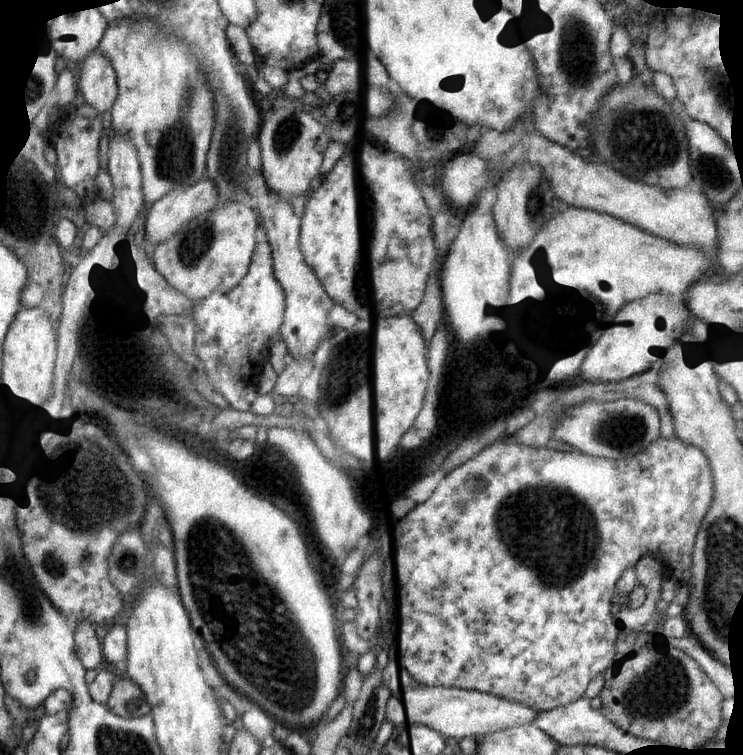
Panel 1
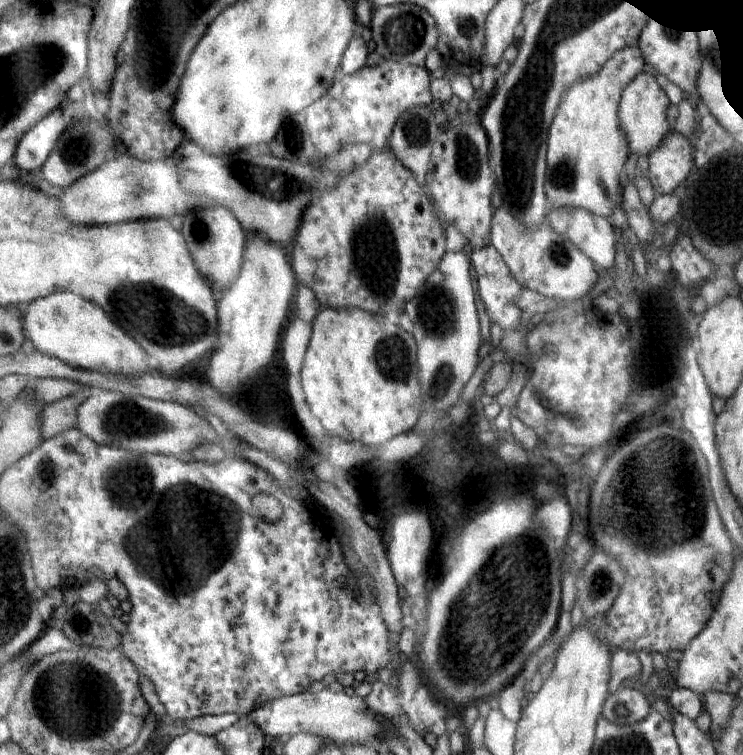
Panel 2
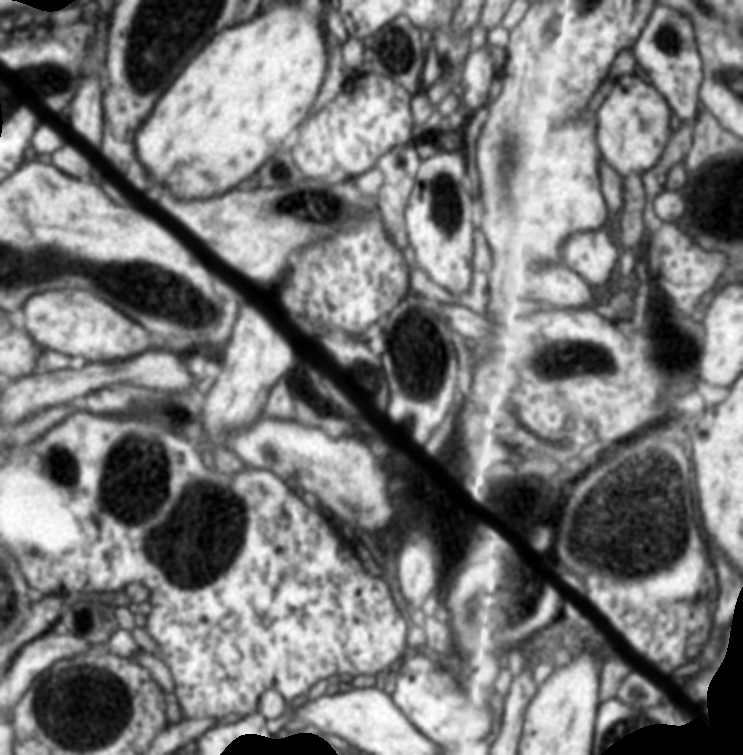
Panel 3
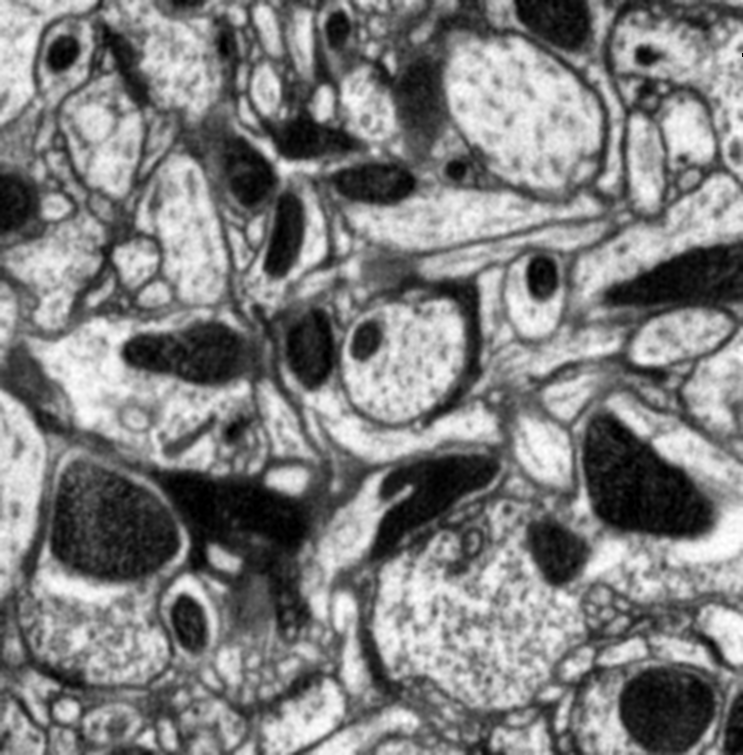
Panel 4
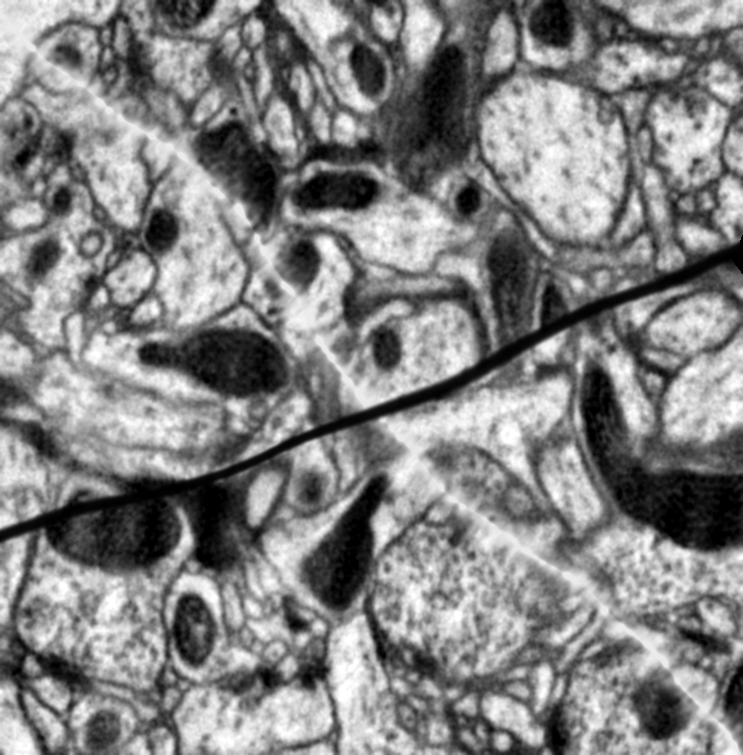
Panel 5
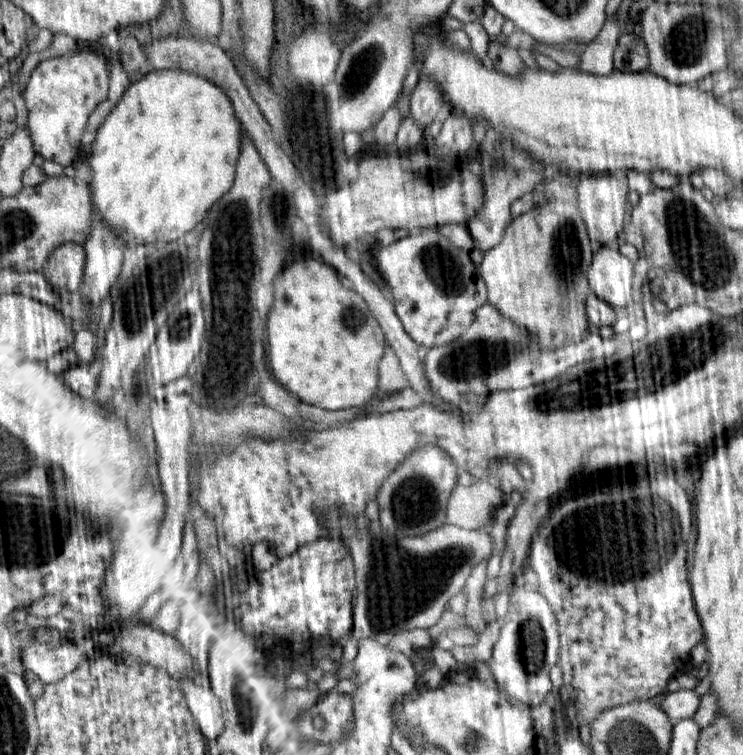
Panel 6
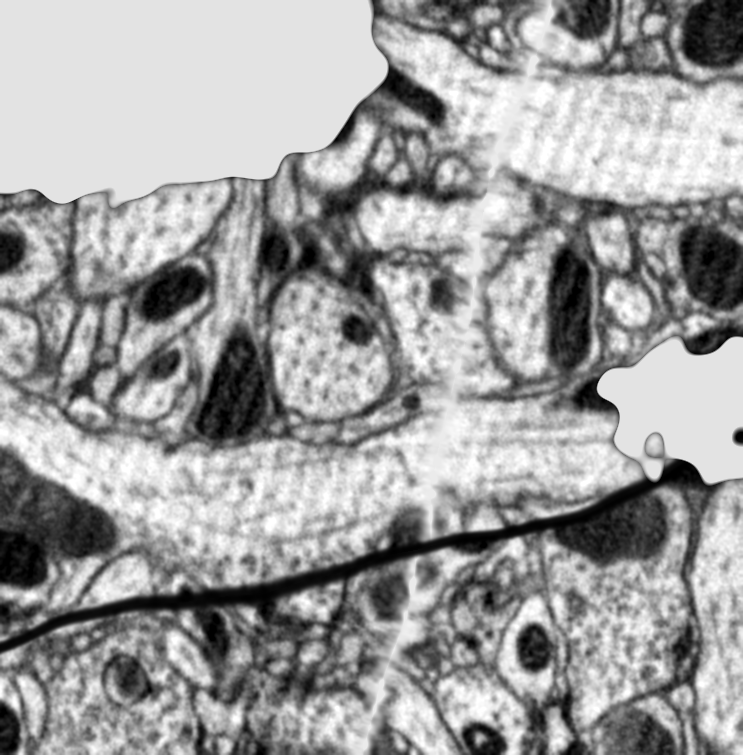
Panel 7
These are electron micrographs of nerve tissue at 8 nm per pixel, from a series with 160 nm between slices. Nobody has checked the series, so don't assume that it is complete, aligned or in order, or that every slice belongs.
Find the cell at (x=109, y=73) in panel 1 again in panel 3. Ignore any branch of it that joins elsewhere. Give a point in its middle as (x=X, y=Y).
(x=634, y=123)

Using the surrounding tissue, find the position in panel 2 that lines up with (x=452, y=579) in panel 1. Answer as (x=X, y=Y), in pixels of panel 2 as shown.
(x=280, y=578)

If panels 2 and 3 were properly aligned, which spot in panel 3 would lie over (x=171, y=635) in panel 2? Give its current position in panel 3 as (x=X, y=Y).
(x=178, y=632)

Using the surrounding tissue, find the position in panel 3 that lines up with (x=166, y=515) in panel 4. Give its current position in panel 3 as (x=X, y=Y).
(x=564, y=523)

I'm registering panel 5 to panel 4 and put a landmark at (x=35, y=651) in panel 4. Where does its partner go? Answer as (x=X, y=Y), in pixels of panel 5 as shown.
(x=27, y=636)

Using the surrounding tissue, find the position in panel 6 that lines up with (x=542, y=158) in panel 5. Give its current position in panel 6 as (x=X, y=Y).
(x=202, y=138)

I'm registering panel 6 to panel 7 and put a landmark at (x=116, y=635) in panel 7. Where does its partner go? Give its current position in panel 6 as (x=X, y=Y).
(x=127, y=651)

